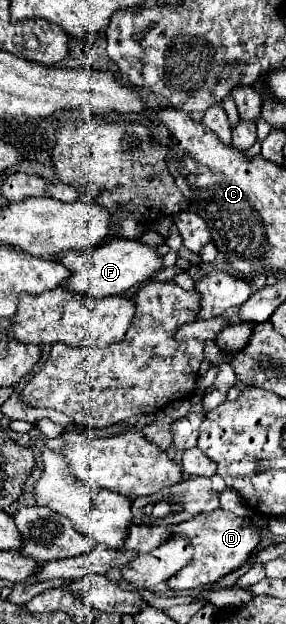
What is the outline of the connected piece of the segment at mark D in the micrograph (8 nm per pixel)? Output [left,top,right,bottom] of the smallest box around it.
[166,509,260,591]

